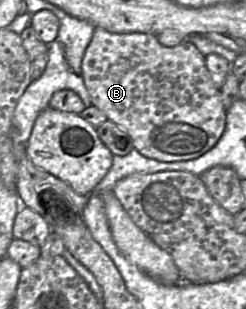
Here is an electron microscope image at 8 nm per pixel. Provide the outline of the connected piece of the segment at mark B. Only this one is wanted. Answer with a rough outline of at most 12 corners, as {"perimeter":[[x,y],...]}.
{"perimeter":[[95,27],[92,104],[161,162],[217,144],[227,110],[190,40]]}

